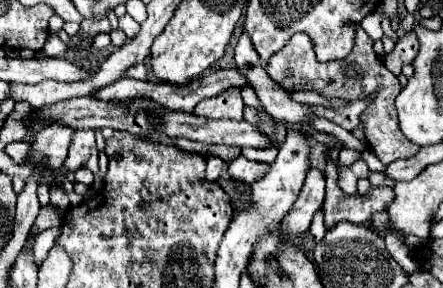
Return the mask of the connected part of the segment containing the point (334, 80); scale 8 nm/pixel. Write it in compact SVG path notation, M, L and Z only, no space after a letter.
M356 27L356 43L354 43L354 49L348 57L318 63L308 37L304 37L304 33L296 33L296 37L292 37L284 49L274 53L266 61L266 71L286 91L300 91L300 89L302 91L316 91L318 95L322 95L326 99L344 99L344 101L370 97L372 99L370 107L366 107L360 115L366 143L370 145L370 149L376 153L376 157L384 165L390 165L392 161L408 159L408 157L416 155L418 149L398 129L394 99L402 87L398 83L398 77L392 75L384 67L382 59L374 53L372 43L374 41L368 37L368 33L362 27Z

